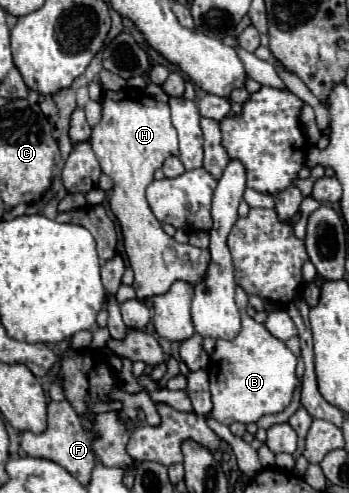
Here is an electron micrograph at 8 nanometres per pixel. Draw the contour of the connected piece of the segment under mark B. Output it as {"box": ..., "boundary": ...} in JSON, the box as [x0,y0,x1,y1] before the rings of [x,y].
{"box":[208,286,298,426],"boundary":[[[236,286],[236,304],[242,312],[242,330],[234,340],[216,340],[216,348],[210,356],[208,376],[212,392],[212,418],[220,424],[230,426],[232,422],[258,422],[264,414],[282,412],[298,384],[296,380],[296,356],[286,348],[286,344],[274,338],[264,324],[254,322],[246,314],[248,298],[246,292]]]}

